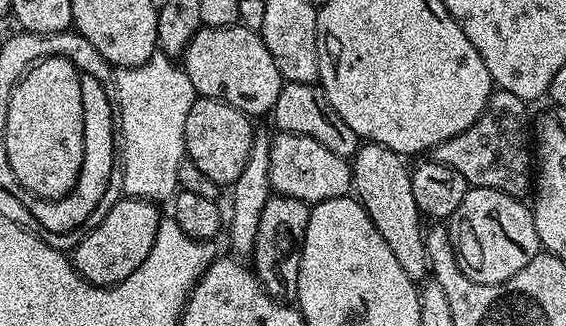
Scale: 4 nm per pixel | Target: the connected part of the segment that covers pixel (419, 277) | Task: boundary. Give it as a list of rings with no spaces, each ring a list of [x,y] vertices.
[[[376,142],[360,145],[351,162],[351,185],[354,197],[367,209],[367,215],[373,220],[377,232],[381,232],[393,256],[397,256],[397,264],[405,268],[405,276],[419,284],[429,274],[425,226],[422,226],[424,223],[417,208],[417,200],[413,200],[412,167],[403,162],[406,162],[404,155]]]

